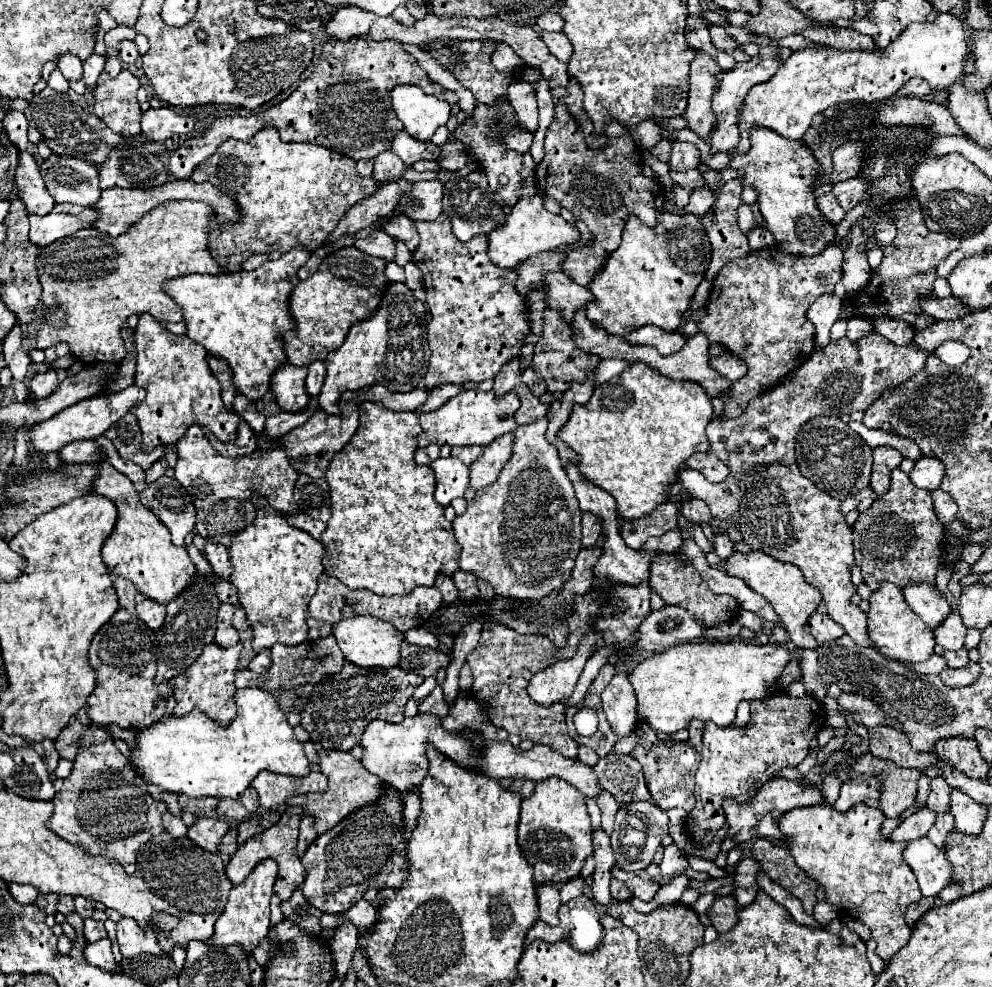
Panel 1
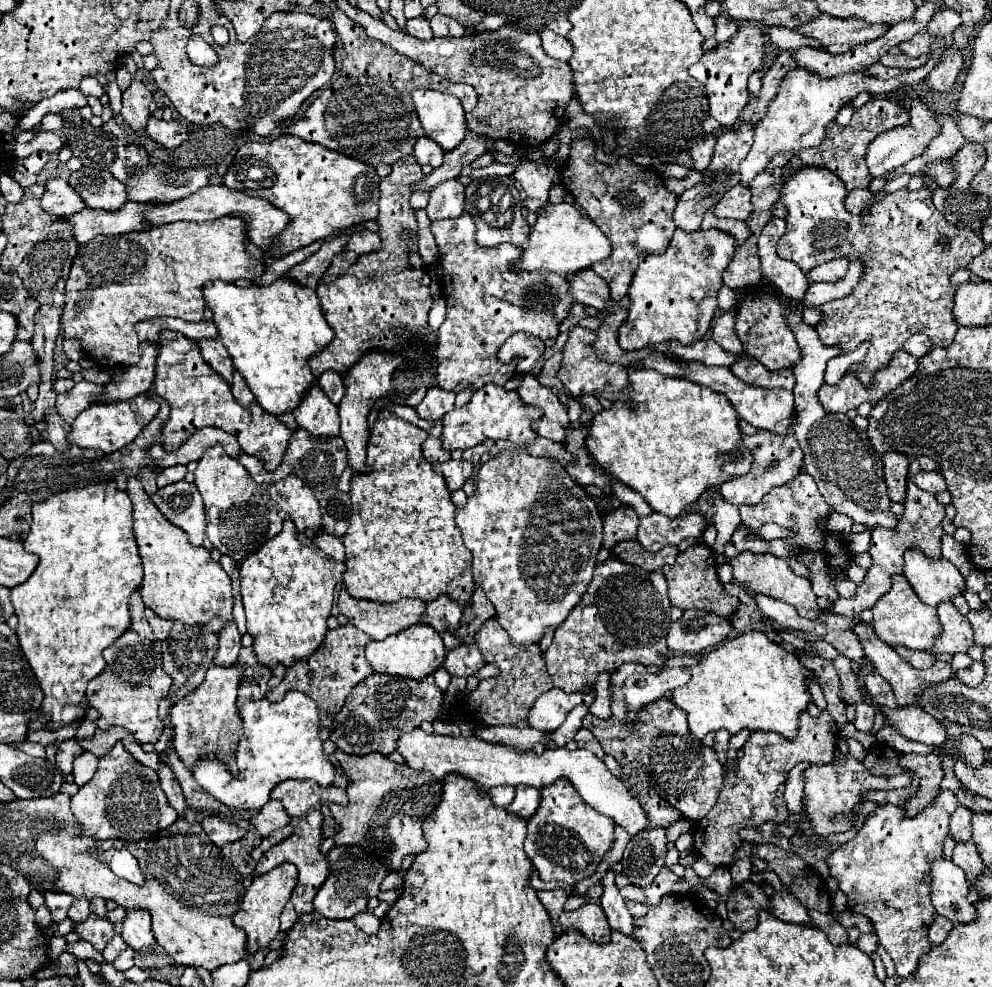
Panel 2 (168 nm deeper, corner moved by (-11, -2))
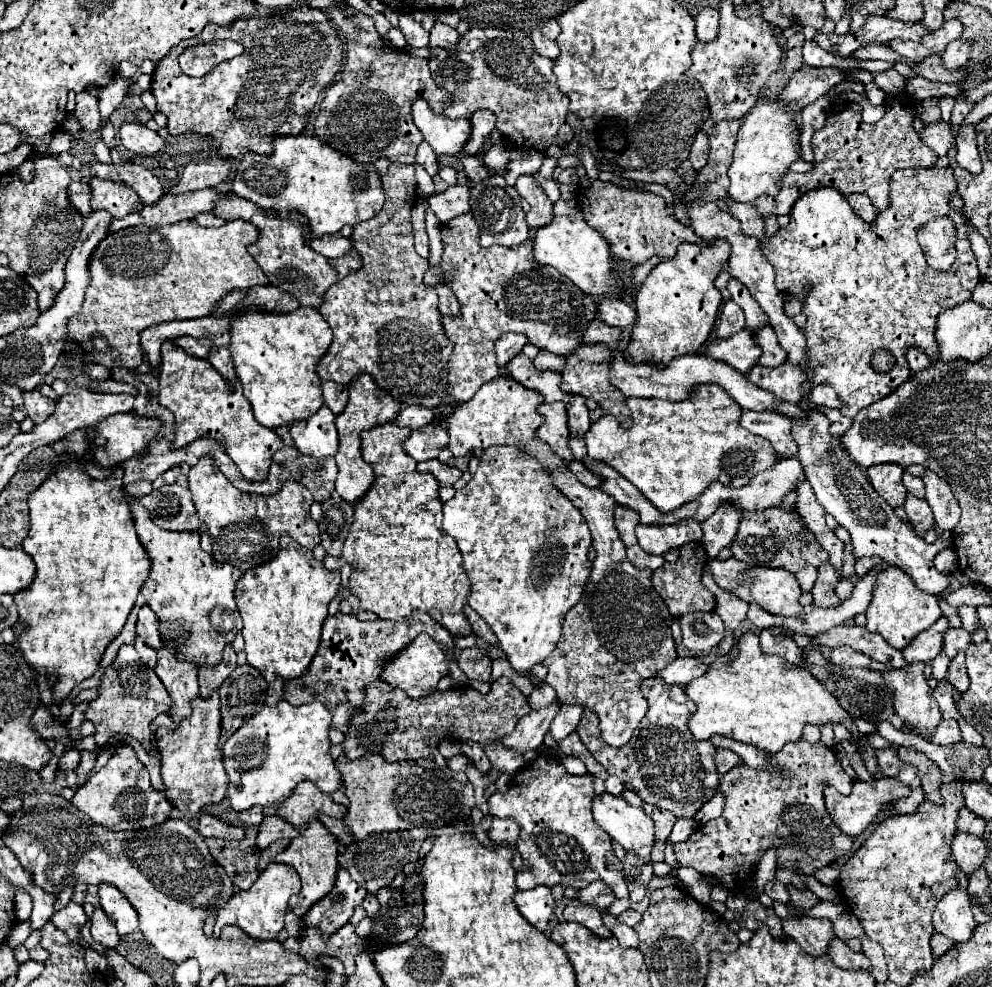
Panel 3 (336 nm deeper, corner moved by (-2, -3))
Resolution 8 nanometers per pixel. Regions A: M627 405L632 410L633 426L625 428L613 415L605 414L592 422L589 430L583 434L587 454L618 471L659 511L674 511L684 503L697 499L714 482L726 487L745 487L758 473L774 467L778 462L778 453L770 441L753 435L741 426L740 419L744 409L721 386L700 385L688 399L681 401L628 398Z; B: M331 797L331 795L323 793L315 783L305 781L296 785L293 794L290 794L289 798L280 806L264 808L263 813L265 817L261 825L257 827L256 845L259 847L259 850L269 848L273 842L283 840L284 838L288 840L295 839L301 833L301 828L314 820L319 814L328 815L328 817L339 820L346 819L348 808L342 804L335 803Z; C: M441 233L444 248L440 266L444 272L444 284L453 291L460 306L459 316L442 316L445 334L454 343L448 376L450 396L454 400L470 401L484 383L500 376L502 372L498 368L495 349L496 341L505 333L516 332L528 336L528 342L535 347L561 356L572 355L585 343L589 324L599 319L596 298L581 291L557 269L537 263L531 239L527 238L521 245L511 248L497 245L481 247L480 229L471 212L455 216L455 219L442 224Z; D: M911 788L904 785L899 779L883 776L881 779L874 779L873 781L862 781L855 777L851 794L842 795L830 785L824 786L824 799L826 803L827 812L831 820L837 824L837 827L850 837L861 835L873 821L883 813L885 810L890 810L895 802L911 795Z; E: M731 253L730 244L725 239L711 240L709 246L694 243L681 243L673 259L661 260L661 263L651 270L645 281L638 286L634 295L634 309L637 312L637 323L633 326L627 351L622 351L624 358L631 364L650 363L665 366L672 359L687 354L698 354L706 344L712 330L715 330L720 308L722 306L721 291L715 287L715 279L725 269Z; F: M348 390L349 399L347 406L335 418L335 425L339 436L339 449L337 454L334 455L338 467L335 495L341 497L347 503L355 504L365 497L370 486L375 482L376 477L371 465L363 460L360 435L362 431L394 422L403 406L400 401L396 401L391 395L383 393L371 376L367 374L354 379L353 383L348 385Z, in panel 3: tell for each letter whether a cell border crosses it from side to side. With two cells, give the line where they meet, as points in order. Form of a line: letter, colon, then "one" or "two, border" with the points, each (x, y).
A: one
B: two, border (265, 816), (273, 815), (285, 818), (300, 829)
C: one
D: one
E: one
F: one

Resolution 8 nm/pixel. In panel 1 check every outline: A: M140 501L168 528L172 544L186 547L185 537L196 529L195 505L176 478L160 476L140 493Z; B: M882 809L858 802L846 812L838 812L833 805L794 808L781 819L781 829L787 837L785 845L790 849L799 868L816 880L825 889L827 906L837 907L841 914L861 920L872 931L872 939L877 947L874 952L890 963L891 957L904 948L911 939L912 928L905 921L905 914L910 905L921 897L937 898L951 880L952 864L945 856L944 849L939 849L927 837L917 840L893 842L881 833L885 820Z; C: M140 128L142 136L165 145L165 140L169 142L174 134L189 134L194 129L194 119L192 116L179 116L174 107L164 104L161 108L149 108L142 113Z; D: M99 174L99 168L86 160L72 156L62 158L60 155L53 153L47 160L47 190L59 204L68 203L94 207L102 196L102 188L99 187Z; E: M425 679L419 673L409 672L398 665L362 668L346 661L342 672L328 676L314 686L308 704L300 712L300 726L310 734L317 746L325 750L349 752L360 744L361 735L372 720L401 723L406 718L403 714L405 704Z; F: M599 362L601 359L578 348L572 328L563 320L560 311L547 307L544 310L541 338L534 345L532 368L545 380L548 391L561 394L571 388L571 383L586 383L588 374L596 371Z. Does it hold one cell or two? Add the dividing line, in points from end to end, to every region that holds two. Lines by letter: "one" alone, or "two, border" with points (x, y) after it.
A: one
B: two, border (906, 843), (903, 847), (903, 859), (913, 872), (922, 896)
C: one
D: one
E: one
F: one

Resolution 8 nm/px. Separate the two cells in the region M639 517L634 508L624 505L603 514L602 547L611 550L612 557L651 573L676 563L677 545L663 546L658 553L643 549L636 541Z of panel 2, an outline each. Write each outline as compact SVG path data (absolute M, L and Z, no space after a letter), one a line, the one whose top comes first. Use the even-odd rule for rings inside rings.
M631 506L604 513L602 547L611 550L622 541L635 540L638 526L638 514Z
M625 540L611 549L612 557L628 565L638 567L651 573L662 569L663 566L676 563L679 555L677 545L663 546L658 553L643 549L643 546L635 540Z

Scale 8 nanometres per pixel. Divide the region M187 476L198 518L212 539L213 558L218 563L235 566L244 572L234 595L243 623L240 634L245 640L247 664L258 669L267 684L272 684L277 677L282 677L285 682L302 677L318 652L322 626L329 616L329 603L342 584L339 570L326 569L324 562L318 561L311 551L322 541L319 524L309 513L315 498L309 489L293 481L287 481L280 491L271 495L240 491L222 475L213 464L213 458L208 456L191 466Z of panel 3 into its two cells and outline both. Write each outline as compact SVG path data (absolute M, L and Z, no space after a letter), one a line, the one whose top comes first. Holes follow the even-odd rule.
M208 456L191 466L187 476L198 518L212 539L212 556L218 563L235 566L241 572L259 567L277 556L281 536L285 534L305 549L312 550L320 545L319 524L309 513L315 498L301 483L287 481L280 491L271 495L240 491L222 475L213 464L213 458Z
M286 534L281 536L279 552L273 560L244 572L238 580L234 595L243 623L240 634L245 640L247 664L258 669L267 684L272 684L277 677L289 682L307 672L311 660L318 652L322 626L329 616L329 603L336 596L341 584L339 570L326 569L324 562L318 561L310 549L305 549Z

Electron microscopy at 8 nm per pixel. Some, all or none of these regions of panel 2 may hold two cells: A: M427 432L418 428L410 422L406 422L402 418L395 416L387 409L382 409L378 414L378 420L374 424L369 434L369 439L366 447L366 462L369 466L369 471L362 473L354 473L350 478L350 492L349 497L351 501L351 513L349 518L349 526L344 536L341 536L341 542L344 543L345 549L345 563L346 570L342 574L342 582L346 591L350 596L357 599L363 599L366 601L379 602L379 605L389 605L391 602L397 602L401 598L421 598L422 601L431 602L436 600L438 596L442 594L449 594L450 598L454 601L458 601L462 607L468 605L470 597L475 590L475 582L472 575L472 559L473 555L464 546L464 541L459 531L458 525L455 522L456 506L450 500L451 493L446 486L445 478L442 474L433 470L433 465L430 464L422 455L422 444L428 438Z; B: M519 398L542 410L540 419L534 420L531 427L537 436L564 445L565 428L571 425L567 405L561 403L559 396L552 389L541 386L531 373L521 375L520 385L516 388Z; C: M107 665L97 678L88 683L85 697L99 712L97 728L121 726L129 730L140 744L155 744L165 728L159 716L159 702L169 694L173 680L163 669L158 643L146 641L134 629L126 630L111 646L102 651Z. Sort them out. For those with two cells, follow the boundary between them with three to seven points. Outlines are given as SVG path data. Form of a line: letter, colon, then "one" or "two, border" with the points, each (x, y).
A: one
B: one
C: one

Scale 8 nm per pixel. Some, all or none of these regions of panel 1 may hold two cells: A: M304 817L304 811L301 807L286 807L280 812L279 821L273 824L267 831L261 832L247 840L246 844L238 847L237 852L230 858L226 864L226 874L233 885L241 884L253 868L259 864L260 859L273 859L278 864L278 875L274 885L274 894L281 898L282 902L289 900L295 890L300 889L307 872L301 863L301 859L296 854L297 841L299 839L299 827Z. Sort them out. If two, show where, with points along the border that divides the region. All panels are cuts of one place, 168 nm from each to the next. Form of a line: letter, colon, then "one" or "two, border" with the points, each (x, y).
A: one

